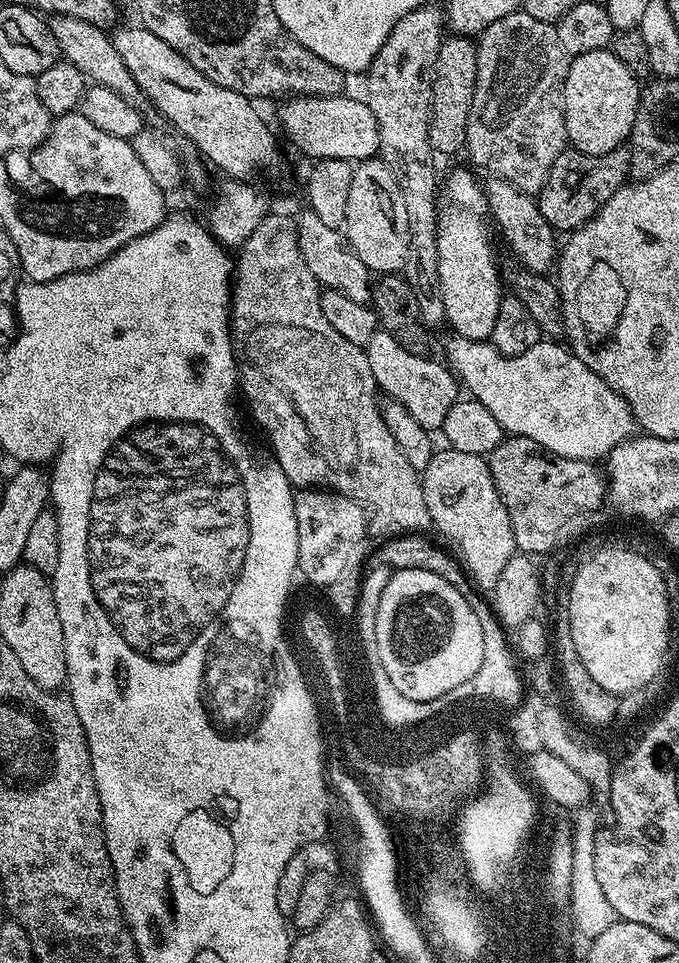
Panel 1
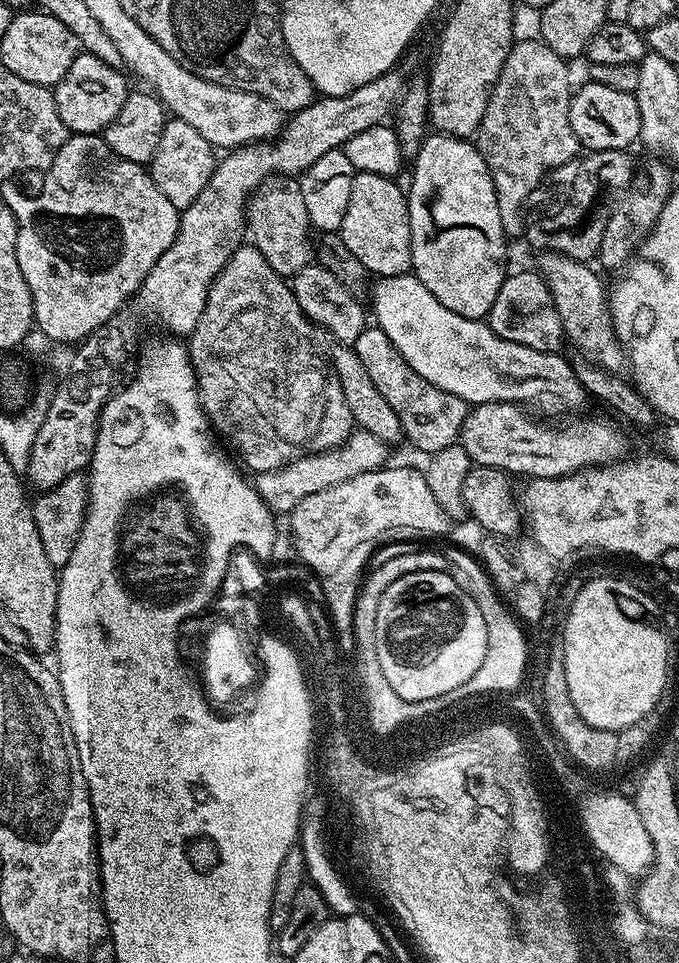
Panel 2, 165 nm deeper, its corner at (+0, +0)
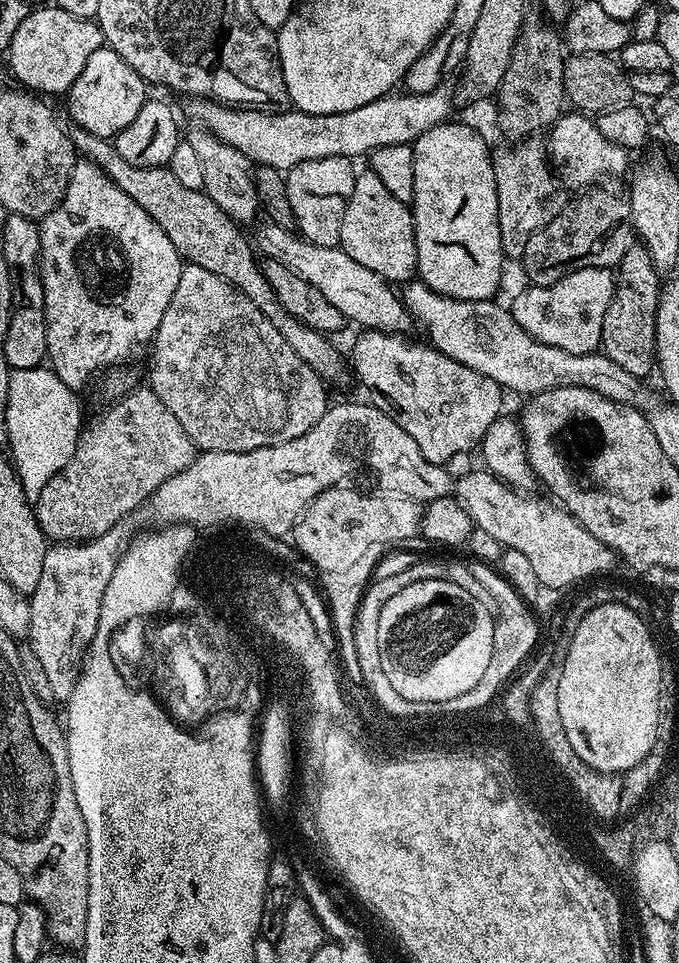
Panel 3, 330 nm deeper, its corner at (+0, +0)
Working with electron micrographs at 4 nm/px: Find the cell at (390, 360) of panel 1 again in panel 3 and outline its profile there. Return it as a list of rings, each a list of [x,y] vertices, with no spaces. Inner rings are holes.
[[[379,330],[359,334],[352,344],[351,371],[362,387],[372,391],[371,403],[418,442],[426,462],[447,465],[454,454],[472,452],[492,423],[501,419],[500,403],[505,393],[494,378],[454,362],[427,343],[411,344],[400,334]]]

